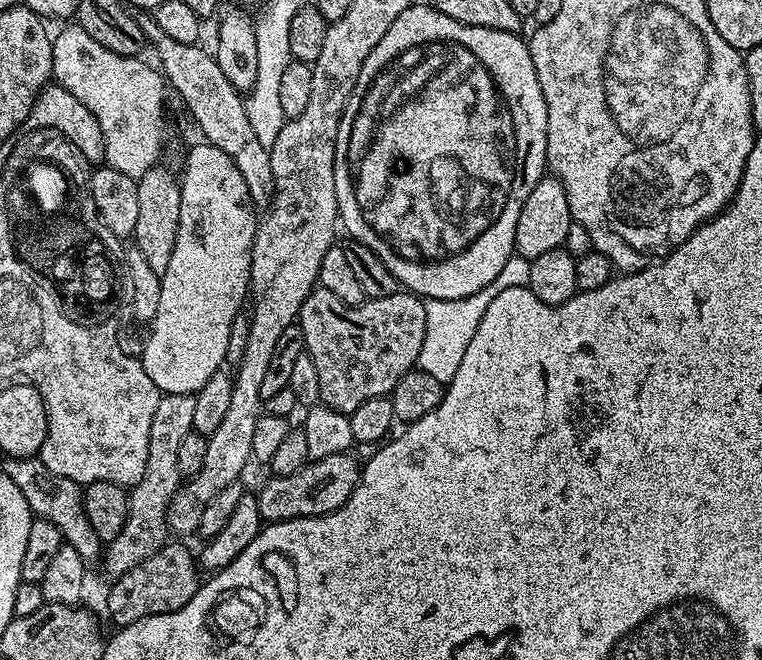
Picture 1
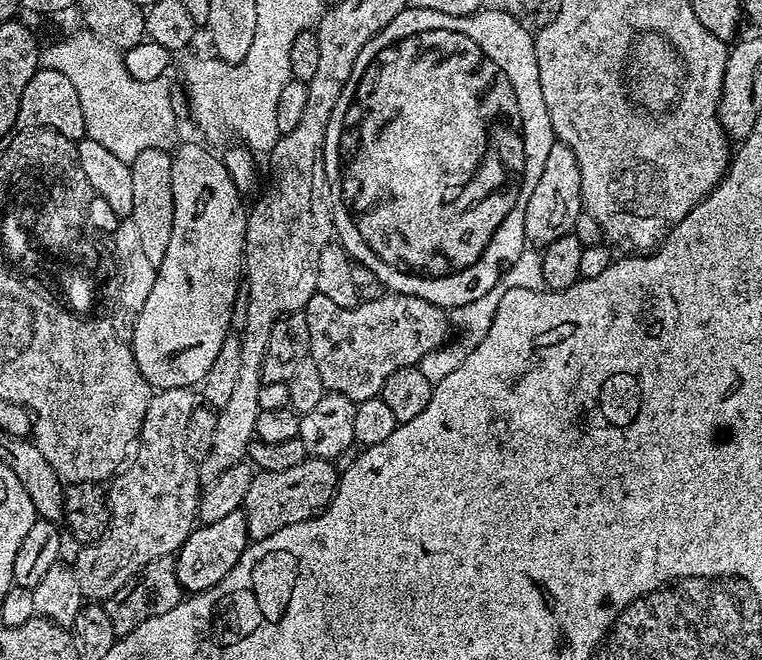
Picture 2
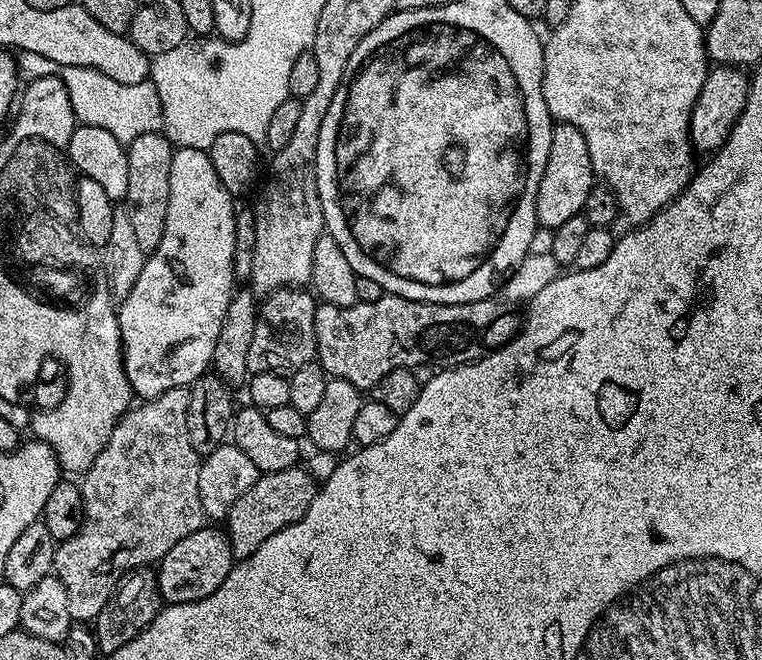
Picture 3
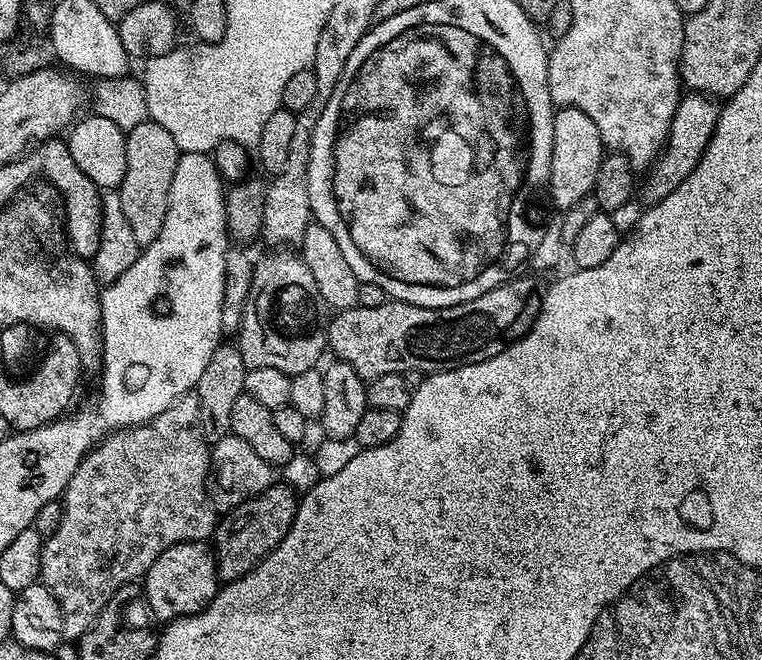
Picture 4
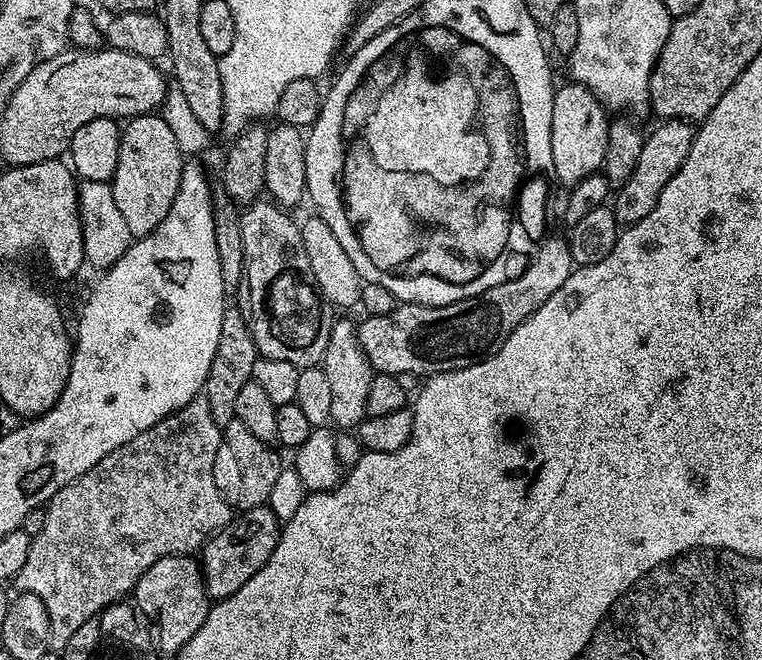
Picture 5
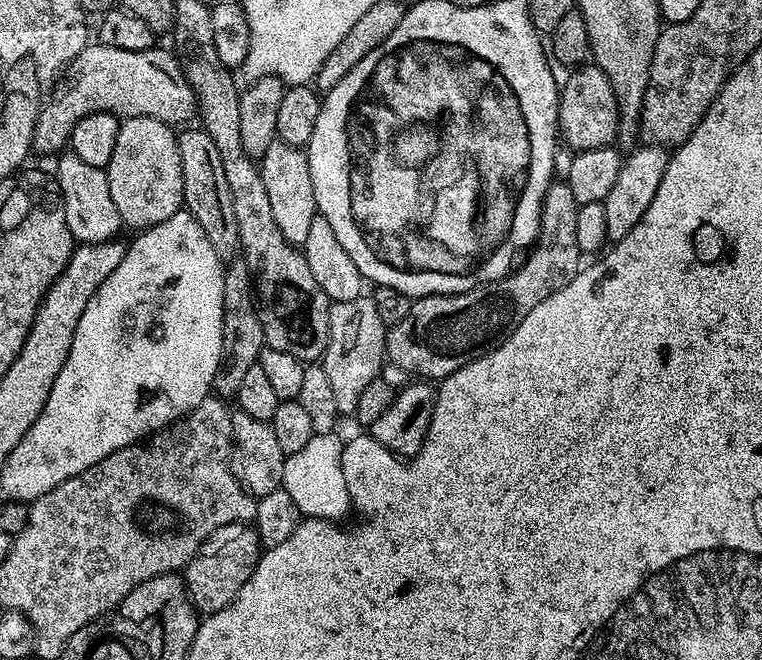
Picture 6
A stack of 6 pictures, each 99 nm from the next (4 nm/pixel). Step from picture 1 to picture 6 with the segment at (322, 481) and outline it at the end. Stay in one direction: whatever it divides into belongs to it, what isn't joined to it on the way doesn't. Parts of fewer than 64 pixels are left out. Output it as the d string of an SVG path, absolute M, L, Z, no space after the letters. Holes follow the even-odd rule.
M251 523L227 524L218 530L196 552L196 557L182 569L184 585L188 588L197 613L213 616L238 598L238 590L246 586L246 578L254 574L262 555L260 536Z

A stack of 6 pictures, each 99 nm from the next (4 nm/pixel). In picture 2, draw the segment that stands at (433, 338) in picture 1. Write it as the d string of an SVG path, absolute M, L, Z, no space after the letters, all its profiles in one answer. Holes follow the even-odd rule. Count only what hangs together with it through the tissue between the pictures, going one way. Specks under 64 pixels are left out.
M525 247L524 252L518 254L518 262L514 262L514 266L507 268L500 276L499 282L490 290L486 290L486 294L482 294L482 298L474 298L474 302L470 302L466 306L451 309L451 323L454 325L455 331L457 328L460 333L457 336L455 333L443 346L434 352L427 352L420 359L418 366L422 370L422 374L426 374L426 378L430 378L430 382L434 386L442 378L447 378L456 367L462 366L466 354L470 354L470 350L474 350L474 346L478 346L478 342L482 342L482 338L486 338L486 330L490 330L490 322L494 322L498 302L502 302L502 294L506 294L506 290L541 290L543 288L540 252L535 247Z

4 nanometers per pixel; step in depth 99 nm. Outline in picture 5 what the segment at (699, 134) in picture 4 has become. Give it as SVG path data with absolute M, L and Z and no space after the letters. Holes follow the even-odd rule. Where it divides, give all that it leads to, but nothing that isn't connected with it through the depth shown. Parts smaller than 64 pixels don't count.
M664 120L652 133L649 131L645 135L642 155L638 157L638 162L634 166L634 174L630 174L625 184L619 185L617 192L620 193L617 194L616 201L614 196L610 204L621 225L627 226L638 222L646 218L650 210L654 210L658 194L662 194L662 186L666 186L666 182L670 182L674 174L678 174L682 162L686 162L686 154L690 154L693 135L693 125L686 120Z

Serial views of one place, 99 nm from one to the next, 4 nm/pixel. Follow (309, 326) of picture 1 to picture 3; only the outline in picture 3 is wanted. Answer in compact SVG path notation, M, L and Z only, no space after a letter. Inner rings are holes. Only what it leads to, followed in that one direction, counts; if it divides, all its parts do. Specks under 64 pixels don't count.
M385 294L382 298L378 298L378 302L366 302L365 304L357 303L354 306L334 306L333 304L326 304L323 302L317 303L316 313L314 314L314 334L316 335L316 360L321 368L328 373L329 377L334 380L345 380L350 382L361 390L371 390L382 378L386 378L386 374L390 374L390 370L395 368L419 368L421 366L431 365L431 360L444 360L448 362L455 361L457 358L461 364L469 364L475 360L480 360L483 356L487 356L489 352L500 348L508 341L516 337L516 333L520 331L522 323L521 317L516 316L515 307L509 306L503 299L489 298L486 300L479 300L478 302L470 302L469 304L431 304L430 302L422 302L421 300L411 300L410 298L402 298L401 296L394 296Z

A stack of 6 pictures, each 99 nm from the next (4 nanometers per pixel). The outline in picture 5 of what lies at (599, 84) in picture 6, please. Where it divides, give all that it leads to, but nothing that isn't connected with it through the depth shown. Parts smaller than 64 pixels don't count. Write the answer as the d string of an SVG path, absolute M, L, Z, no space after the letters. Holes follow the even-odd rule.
M575 82L567 83L561 88L559 85L552 93L552 129L550 130L552 167L550 172L565 186L571 186L582 182L582 178L597 175L603 169L610 116L604 105L600 103L600 99L589 88Z

